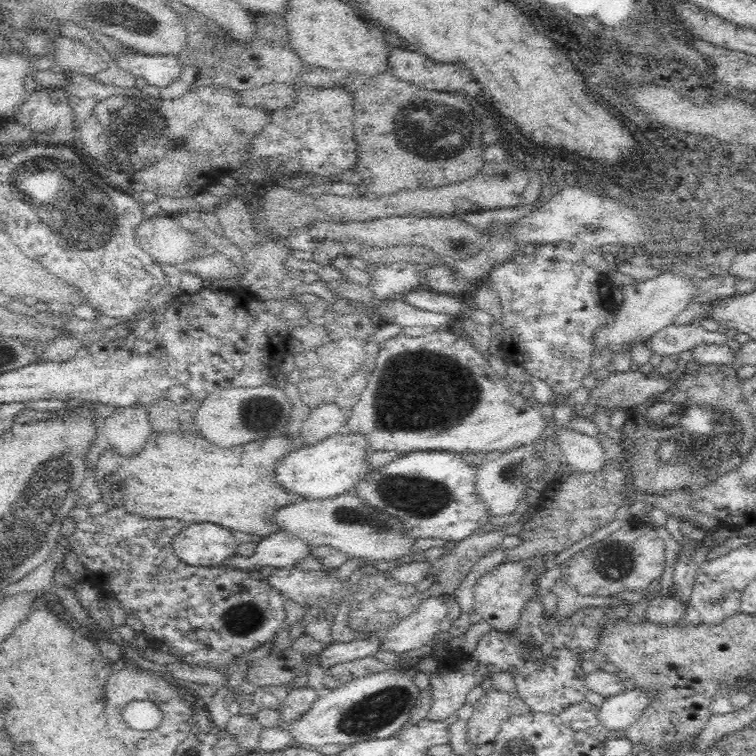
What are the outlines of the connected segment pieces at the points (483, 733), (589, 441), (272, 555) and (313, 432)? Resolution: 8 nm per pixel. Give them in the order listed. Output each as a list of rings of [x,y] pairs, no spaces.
[[[488,688],[476,702],[475,713],[468,720],[468,741],[477,748],[478,745],[494,742],[500,732],[503,720],[511,715],[513,693]]]
[[[558,430],[554,435],[563,453],[564,463],[573,473],[596,475],[606,468],[606,452],[597,438],[573,430]]]
[[[281,530],[262,538],[250,558],[235,555],[222,562],[222,565],[258,573],[264,566],[272,566],[275,569],[294,567],[308,556],[312,556],[312,546],[296,535]]]
[[[324,402],[314,407],[304,420],[300,435],[308,445],[326,440],[329,436],[345,431],[348,415],[335,402]]]

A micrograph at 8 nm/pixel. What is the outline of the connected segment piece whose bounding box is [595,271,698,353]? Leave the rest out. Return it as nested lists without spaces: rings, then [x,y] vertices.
[[[667,271],[660,276],[638,281],[632,285],[621,285],[624,295],[622,303],[615,308],[615,318],[607,321],[605,326],[597,333],[595,339],[596,352],[602,348],[611,347],[616,353],[624,350],[627,344],[640,344],[644,339],[650,339],[656,332],[673,324],[679,312],[682,312],[696,296],[698,281],[683,278],[683,273],[674,274]]]

